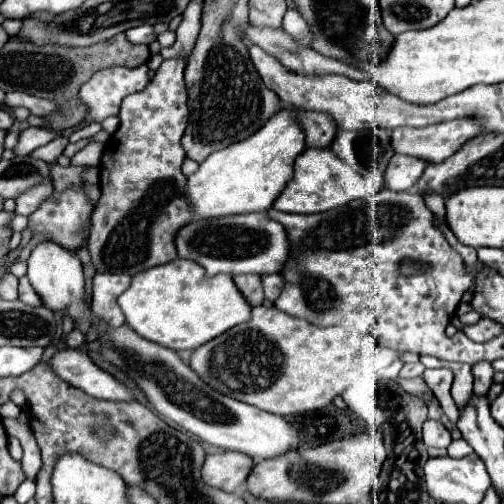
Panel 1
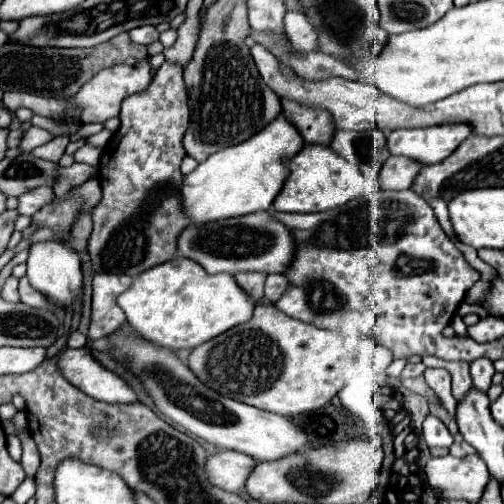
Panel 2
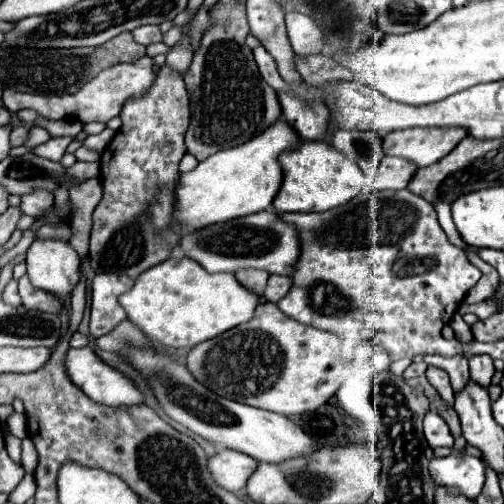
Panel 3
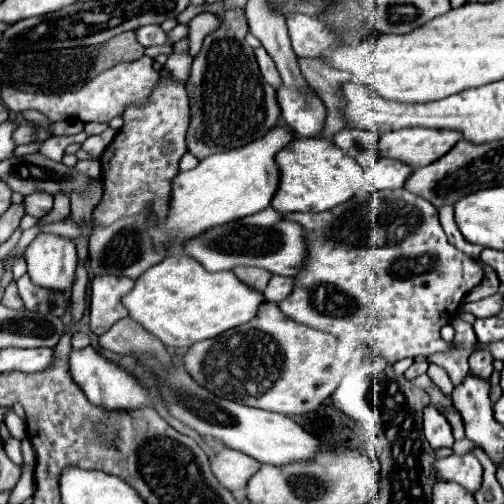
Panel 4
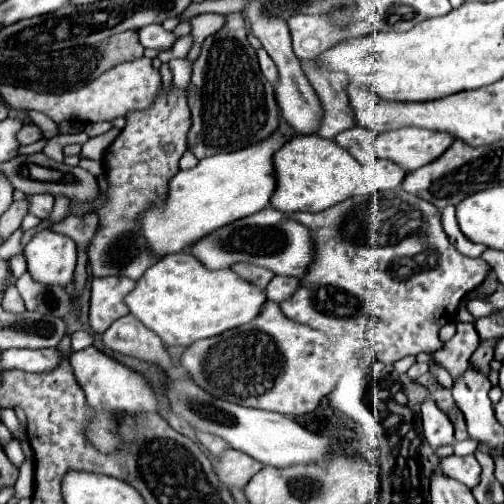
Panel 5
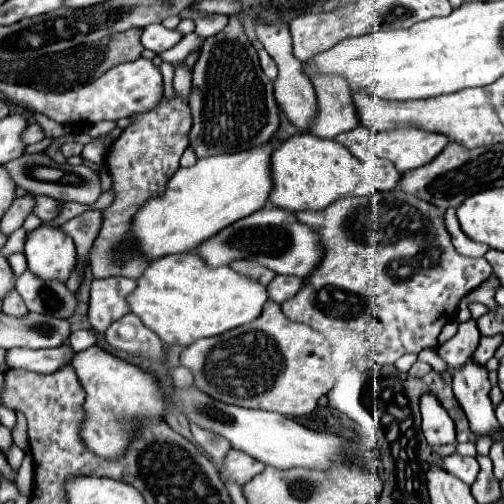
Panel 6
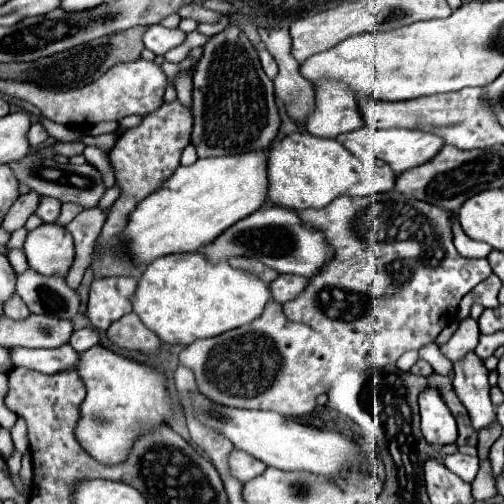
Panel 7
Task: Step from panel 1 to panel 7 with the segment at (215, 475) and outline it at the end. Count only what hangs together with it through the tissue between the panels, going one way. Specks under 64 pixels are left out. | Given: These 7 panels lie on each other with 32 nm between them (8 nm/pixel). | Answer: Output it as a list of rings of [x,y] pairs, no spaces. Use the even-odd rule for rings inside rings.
[[[234,450],[228,458],[228,464],[230,464],[232,476],[236,476],[240,482],[248,482],[266,470],[264,462],[252,458],[244,450]]]

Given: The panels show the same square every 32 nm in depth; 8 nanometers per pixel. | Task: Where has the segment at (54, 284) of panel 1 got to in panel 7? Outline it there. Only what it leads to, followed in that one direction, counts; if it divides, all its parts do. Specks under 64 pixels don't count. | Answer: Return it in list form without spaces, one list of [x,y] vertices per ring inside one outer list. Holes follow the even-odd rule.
[[[42,224],[24,242],[30,268],[44,276],[66,276],[74,260],[72,234],[60,224]]]

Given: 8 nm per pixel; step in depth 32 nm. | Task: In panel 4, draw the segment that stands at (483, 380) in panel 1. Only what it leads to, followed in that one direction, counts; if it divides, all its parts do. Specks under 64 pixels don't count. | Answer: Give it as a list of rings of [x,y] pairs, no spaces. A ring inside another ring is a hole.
[[[478,348],[470,356],[470,372],[482,378],[490,378],[492,374],[492,354],[486,348]]]

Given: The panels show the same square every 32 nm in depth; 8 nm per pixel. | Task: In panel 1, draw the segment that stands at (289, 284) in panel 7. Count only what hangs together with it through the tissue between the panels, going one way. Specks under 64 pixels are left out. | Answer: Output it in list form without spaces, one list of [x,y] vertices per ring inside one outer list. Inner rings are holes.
[[[268,274],[262,278],[262,286],[264,286],[264,296],[270,302],[276,302],[276,298],[282,294],[284,288],[284,276],[282,274]]]

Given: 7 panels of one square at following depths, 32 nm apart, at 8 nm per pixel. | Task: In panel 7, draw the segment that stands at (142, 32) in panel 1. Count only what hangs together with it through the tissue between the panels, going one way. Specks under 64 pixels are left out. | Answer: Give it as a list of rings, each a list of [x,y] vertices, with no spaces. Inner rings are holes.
[[[160,24],[150,26],[144,34],[144,46],[148,50],[152,50],[156,56],[164,56],[168,50],[184,44],[186,40],[186,32],[182,32],[180,28],[164,28]]]

